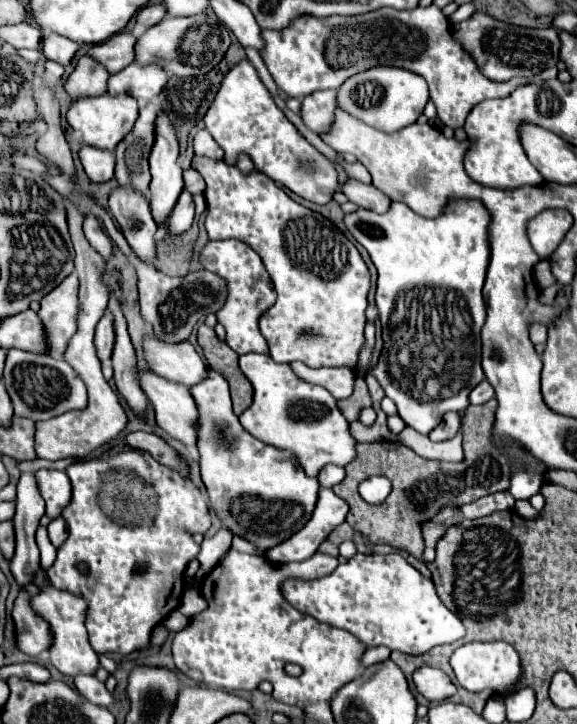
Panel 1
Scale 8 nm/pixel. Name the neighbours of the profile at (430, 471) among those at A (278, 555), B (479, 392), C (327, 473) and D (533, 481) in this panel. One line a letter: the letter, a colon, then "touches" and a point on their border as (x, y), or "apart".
A: touches (344, 500)
B: touches (482, 403)
C: touches (341, 480)
D: touches (529, 471)

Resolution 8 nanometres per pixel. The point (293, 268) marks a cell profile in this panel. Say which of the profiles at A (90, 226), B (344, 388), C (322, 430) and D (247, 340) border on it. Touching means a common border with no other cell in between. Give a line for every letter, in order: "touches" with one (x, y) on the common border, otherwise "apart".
A: apart
B: touches (321, 367)
C: touches (277, 361)
D: touches (269, 277)

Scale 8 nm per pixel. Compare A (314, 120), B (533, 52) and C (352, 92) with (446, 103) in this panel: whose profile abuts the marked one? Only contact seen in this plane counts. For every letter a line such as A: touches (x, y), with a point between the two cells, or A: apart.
A: touches (318, 90)
B: touches (477, 66)
C: touches (391, 65)

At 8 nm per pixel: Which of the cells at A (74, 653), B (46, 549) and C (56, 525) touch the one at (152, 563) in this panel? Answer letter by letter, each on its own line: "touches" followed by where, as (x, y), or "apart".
A: touches (86, 612)
B: touches (55, 559)
C: touches (66, 528)

